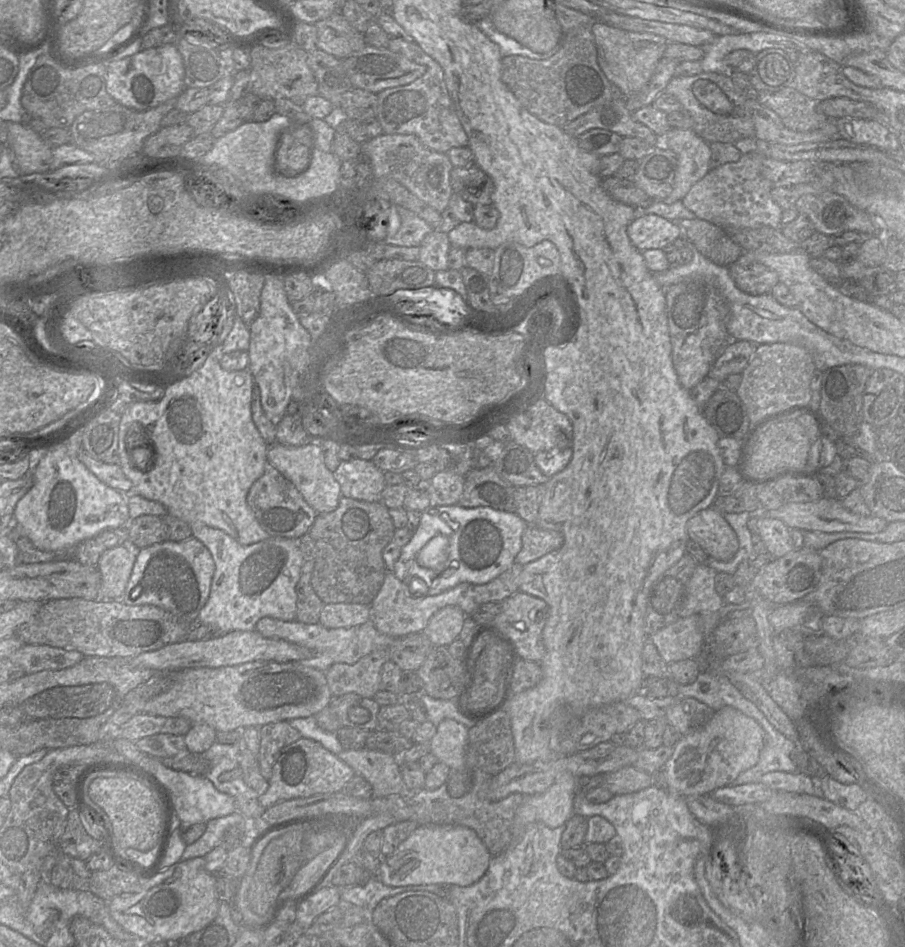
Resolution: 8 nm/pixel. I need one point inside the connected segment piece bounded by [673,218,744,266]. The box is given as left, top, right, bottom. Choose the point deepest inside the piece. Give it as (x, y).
(711, 240)

